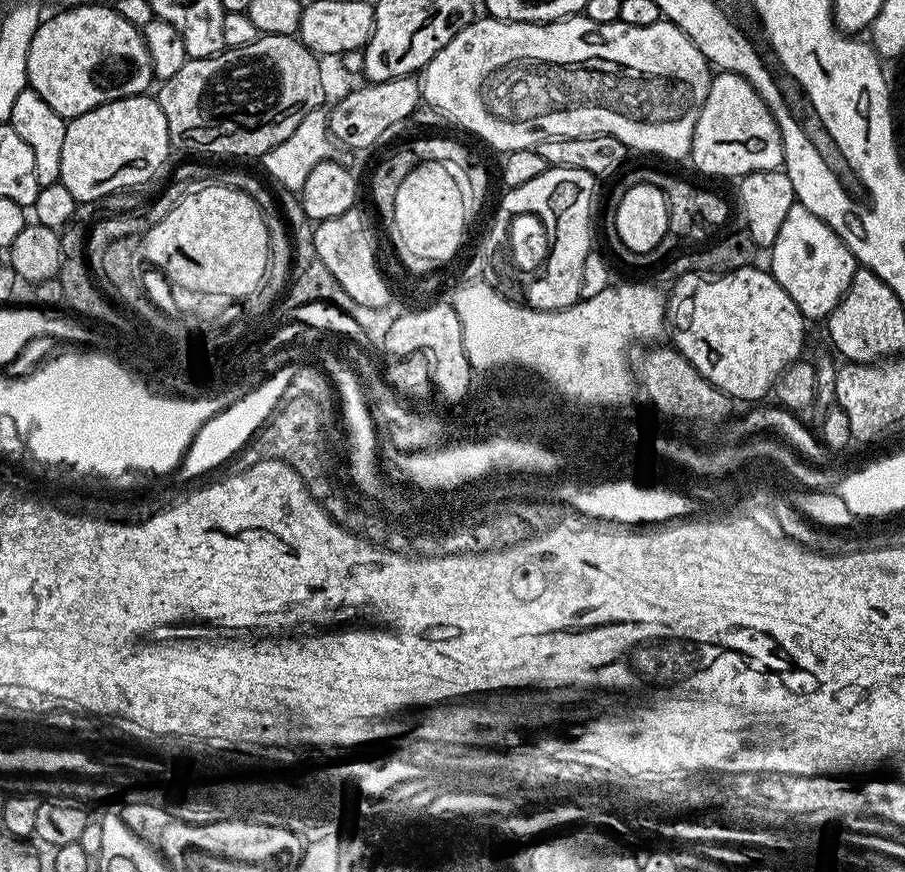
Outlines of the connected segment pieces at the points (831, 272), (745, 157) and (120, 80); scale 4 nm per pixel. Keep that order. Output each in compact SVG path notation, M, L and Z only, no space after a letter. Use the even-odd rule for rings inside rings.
M795 204L790 206L790 214L782 221L778 230L778 238L774 238L770 249L772 276L790 294L794 306L804 315L805 321L823 321L838 306L838 302L846 294L850 282L857 270L854 254L849 250L842 238L822 222L822 218L814 218L806 206Z
M717 71L694 126L690 161L708 176L739 178L751 172L777 170L784 162L784 143L780 128L770 114L766 102L738 74Z
M81 3L78 8L64 8L60 10L57 16L45 19L38 26L38 30L34 34L34 38L30 42L30 50L26 58L26 70L28 71L28 88L36 92L44 101L49 104L50 110L54 110L60 116L71 118L73 116L81 116L90 110L94 110L98 106L102 106L106 102L114 102L118 98L130 98L131 96L142 96L149 91L148 87L154 84L152 74L152 59L150 58L150 50L144 41L144 33L139 28L130 26L130 22L126 22L126 18L122 18L122 14L118 14L115 7L104 4L88 4Z

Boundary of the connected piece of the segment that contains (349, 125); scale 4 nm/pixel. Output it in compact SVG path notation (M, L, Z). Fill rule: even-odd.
M399 76L381 84L371 82L348 92L328 115L328 130L333 141L348 148L368 148L379 136L384 136L395 124L400 124L416 107L421 107L419 83L412 76Z

